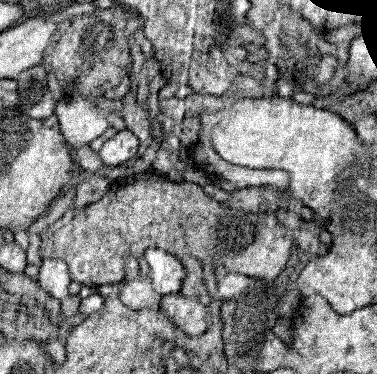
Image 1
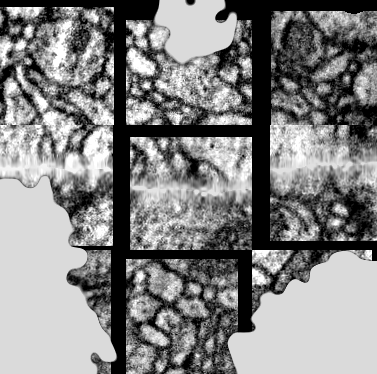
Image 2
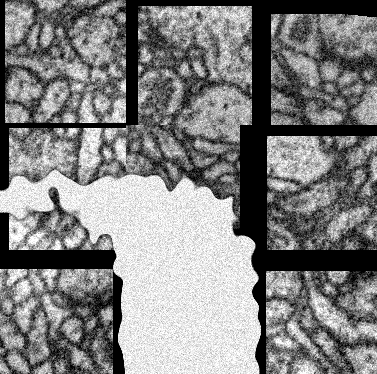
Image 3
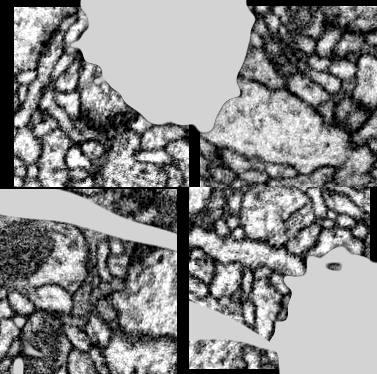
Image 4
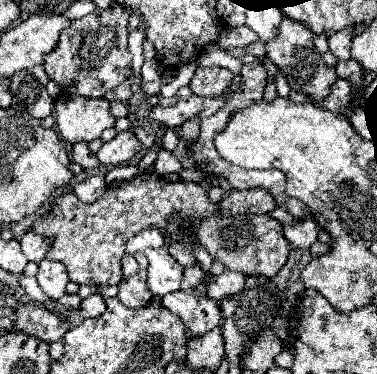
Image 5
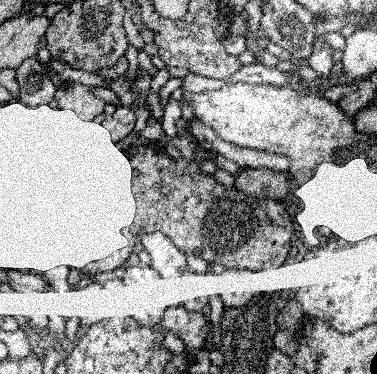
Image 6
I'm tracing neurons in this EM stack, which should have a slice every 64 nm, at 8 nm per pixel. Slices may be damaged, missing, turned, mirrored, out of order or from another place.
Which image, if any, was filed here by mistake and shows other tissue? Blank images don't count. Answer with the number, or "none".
none

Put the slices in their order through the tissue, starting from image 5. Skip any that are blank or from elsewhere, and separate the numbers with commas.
5, 1, 6, 2, 4, 3

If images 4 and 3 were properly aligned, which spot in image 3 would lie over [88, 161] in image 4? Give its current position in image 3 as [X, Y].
[68, 341]

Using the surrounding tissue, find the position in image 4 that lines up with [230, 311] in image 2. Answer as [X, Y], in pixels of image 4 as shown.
[34, 307]

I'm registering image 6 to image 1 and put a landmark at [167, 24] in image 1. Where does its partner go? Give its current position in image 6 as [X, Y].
[165, 10]

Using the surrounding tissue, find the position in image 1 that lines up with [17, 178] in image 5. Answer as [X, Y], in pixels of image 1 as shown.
[17, 178]

